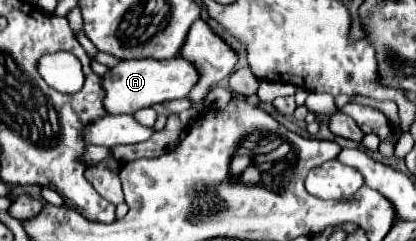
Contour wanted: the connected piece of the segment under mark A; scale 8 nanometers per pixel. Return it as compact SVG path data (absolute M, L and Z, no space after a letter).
M184 57L174 59L130 59L120 61L102 77L106 89L104 107L108 113L136 113L142 107L152 107L156 103L184 99L190 89L198 83L198 69Z

